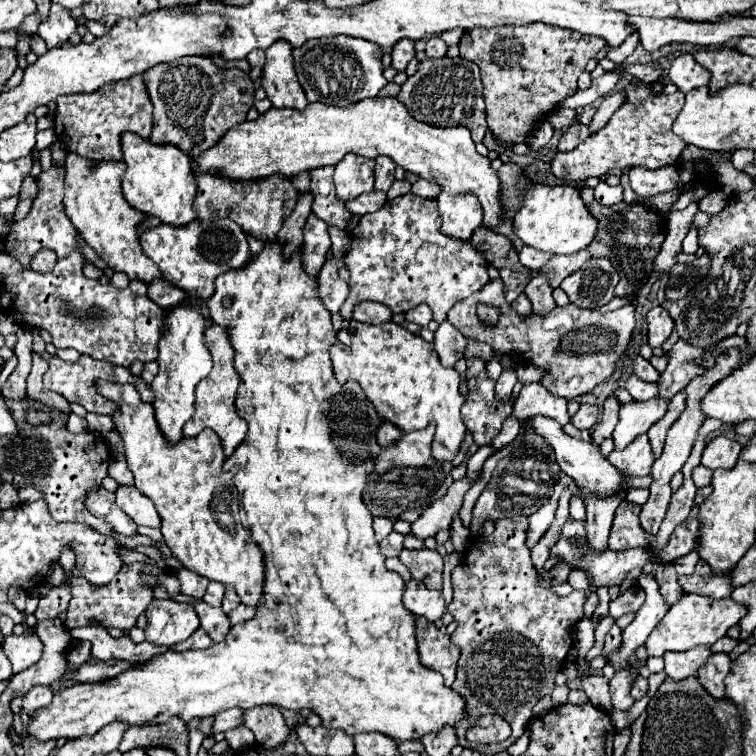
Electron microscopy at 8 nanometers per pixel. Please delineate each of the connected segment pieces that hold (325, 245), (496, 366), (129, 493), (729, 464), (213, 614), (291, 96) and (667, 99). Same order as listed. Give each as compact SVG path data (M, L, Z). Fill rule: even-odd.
M311 214L307 218L303 232L303 264L311 276L319 274L329 248L331 248L331 238L327 232L327 224L319 220L315 214Z
M495 352L495 354L497 354L497 356L495 356L495 358L493 358L493 360L489 361L486 364L486 369L487 369L488 376L492 380L497 381L503 371L503 367L501 366L501 363L499 362L501 353Z
M117 486L115 490L117 506L131 516L135 524L159 528L161 520L157 516L157 510L149 498L145 498L135 486Z
M715 436L713 440L707 442L701 464L711 470L733 468L739 458L739 452L741 452L741 446L735 440L729 440L725 436Z
M205 602L195 604L195 610L197 610L197 616L201 618L201 628L211 636L213 642L221 642L227 636L229 628L231 628L231 624L229 624L227 616L223 614L223 610L213 608Z
M277 40L265 50L267 60L263 66L263 88L275 108L303 110L309 102L295 76L291 52L293 48L287 40Z
M631 82L625 90L623 104L613 112L611 120L595 134L591 134L587 140L583 140L575 150L571 152L557 152L551 160L551 172L565 180L565 182L585 182L591 176L605 176L613 168L633 168L633 166L645 166L645 168L665 168L673 166L681 154L681 150L687 146L679 136L673 134L671 126L681 112L685 104L685 94L679 90L673 94L653 92L653 86L647 82Z

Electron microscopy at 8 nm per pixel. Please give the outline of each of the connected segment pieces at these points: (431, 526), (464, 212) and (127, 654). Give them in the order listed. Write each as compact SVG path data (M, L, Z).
M467 476L453 482L447 490L447 494L439 500L435 500L431 506L427 506L421 516L411 524L411 534L419 540L427 540L427 538L435 538L435 534L439 530L449 530L453 516L459 514L461 504L463 504L463 496L465 492L473 486L475 482L471 482Z
M441 192L437 196L437 202L439 202L439 214L443 218L441 232L445 232L447 236L469 240L473 230L481 226L483 208L473 192L463 194Z
M85 626L68 629L71 637L90 639L92 644L89 662L107 662L107 660L127 660L133 664L143 664L145 660L151 660L153 656L165 652L167 648L161 648L151 642L135 644L129 636L113 638L107 628L103 626Z

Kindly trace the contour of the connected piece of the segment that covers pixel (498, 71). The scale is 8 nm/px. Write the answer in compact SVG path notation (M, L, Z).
M527 24L521 28L471 28L459 42L461 56L481 68L487 124L507 144L521 144L533 132L537 116L557 110L569 94L577 92L577 78L587 62L605 46L599 36L585 36L551 24Z

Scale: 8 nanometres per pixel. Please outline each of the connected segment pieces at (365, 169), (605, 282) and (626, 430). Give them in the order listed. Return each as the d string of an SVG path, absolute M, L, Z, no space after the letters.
M347 154L333 174L335 190L341 200L353 200L363 192L373 190L373 166L375 160L361 158L357 154Z
M591 258L583 268L573 272L561 282L569 302L579 308L601 308L613 298L619 282L617 270L605 258Z
M651 398L647 402L623 404L619 410L619 422L613 432L615 450L625 450L639 434L647 432L667 410L667 400Z

